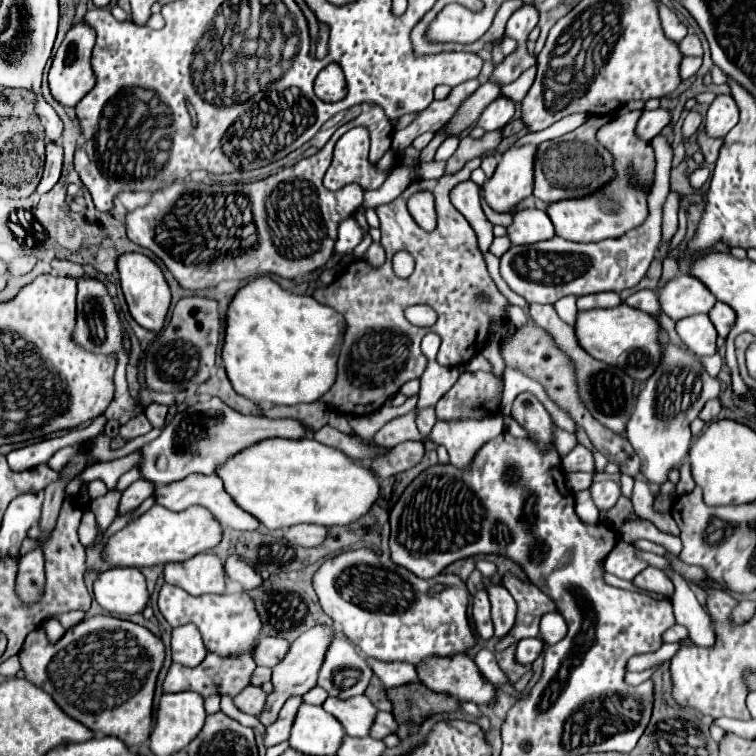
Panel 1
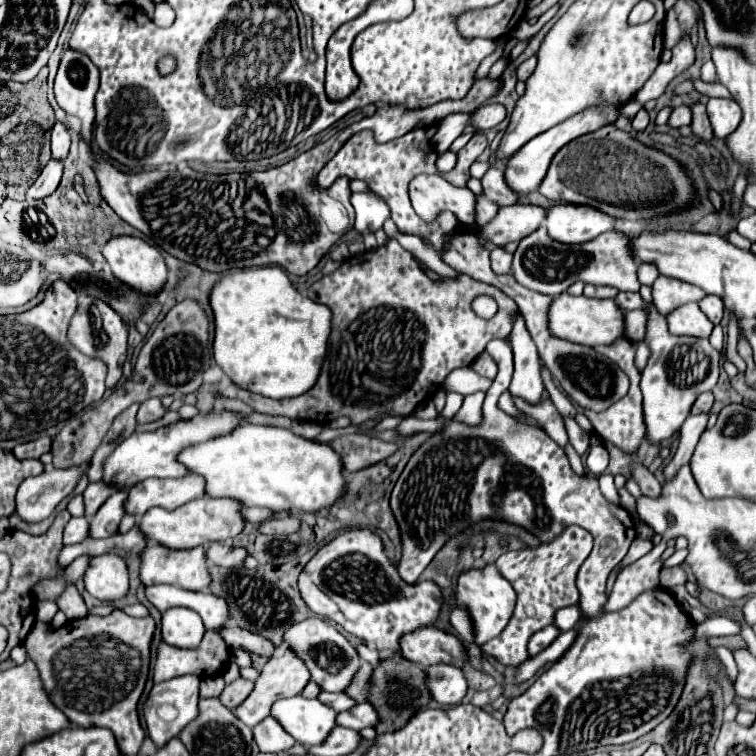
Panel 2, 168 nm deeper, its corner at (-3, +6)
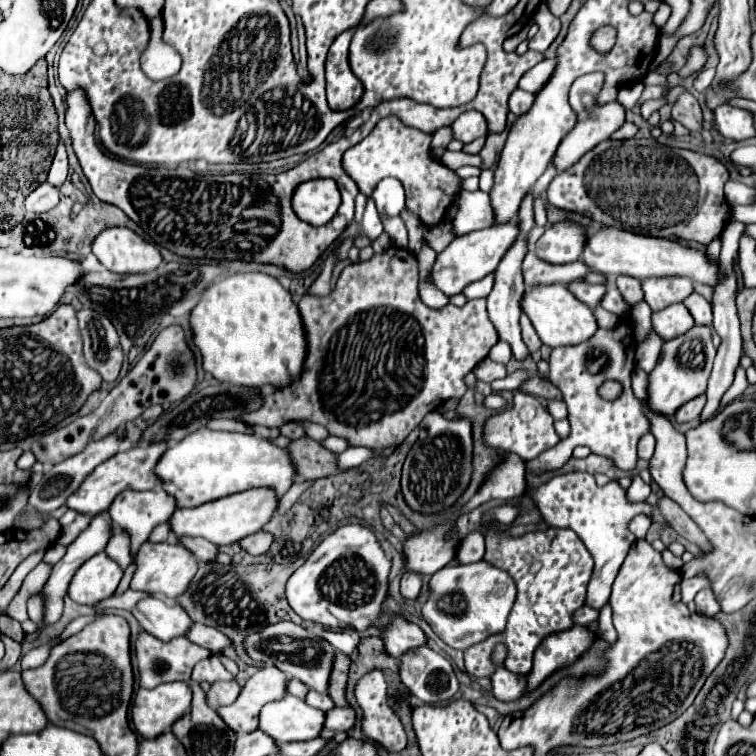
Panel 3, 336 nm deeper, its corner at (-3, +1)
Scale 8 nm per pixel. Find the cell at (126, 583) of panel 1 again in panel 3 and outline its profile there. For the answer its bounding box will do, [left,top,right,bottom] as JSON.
[69,553,121,605]

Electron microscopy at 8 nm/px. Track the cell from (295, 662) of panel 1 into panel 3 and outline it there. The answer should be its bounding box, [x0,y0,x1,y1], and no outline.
[217,665,289,733]

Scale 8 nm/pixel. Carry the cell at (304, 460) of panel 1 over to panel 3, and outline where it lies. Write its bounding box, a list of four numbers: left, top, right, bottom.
[157,429,297,507]

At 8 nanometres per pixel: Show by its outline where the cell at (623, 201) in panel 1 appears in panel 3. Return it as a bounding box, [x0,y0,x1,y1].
[535,221,587,265]

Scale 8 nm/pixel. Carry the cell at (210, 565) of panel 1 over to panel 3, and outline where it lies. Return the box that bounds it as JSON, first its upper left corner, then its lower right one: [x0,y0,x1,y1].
[131,541,197,597]

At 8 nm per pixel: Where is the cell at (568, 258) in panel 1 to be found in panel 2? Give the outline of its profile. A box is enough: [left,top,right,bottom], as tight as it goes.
[513,226,641,296]

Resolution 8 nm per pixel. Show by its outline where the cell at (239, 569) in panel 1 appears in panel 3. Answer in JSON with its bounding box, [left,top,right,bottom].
[179,539,217,563]

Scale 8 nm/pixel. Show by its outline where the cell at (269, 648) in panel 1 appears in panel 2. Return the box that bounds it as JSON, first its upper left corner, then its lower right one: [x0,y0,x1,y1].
[217,626,275,658]

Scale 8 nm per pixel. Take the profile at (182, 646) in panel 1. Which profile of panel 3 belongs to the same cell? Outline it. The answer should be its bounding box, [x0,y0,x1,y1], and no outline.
[133,595,193,641]

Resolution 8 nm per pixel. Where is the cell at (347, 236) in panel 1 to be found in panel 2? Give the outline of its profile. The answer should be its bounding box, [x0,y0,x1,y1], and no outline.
[351,190,391,234]

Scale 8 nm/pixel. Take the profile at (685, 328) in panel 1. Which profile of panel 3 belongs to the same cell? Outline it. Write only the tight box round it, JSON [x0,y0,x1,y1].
[653,303,695,341]

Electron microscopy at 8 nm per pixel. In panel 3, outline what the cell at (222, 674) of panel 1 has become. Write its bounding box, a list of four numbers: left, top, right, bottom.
[137,633,211,689]

